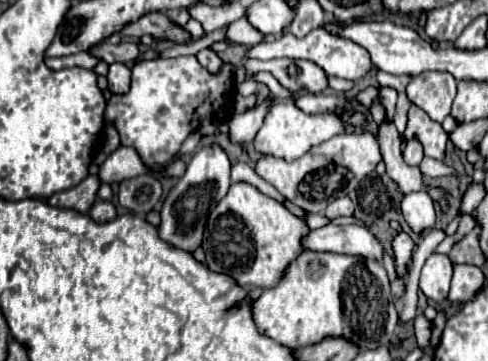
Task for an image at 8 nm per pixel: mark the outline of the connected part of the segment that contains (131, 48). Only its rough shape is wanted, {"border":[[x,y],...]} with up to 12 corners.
{"border":[[111,43],[89,49],[105,63],[135,63],[139,45]]}

